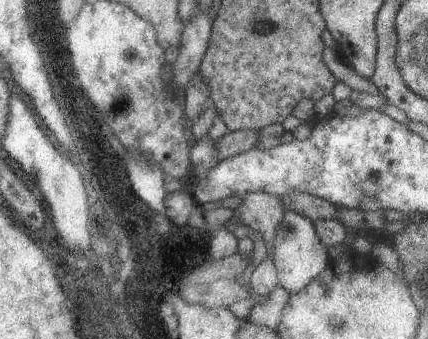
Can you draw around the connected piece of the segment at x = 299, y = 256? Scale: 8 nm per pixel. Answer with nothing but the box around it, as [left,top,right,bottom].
[271,209,330,296]

